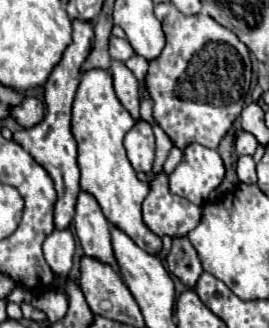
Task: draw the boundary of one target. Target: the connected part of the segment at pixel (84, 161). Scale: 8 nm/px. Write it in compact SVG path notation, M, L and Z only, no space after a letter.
M90 69L82 73L74 105L72 105L72 135L78 143L78 167L80 167L80 187L96 197L106 219L122 229L138 247L144 251L158 255L162 247L162 239L150 233L142 221L140 205L148 193L148 183L136 179L136 171L126 157L126 149L122 145L124 135L132 129L134 119L118 101L112 75L106 69Z

